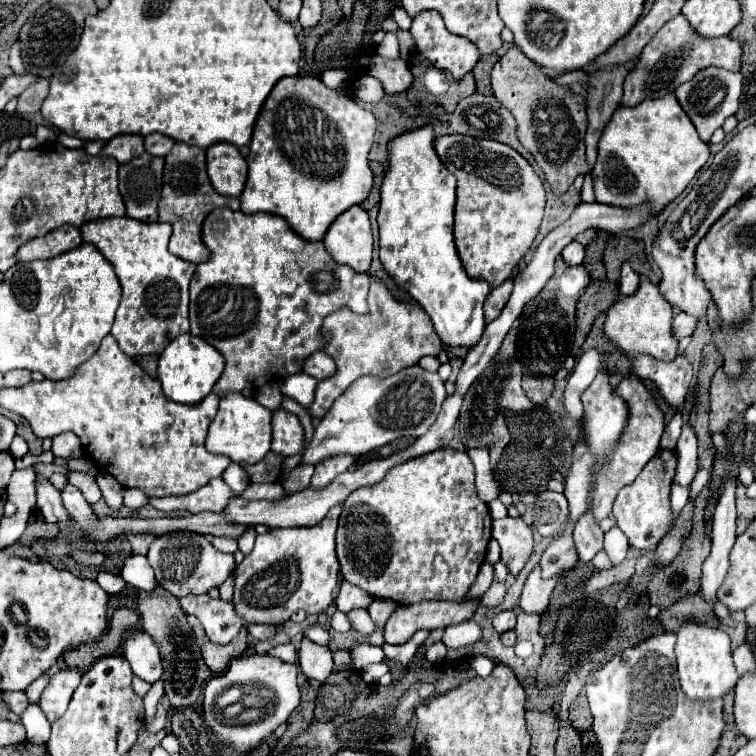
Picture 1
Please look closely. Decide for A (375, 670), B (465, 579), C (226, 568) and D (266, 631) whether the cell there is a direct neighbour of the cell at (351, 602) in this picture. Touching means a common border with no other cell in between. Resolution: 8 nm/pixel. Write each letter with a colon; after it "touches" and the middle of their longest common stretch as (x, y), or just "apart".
A: apart
B: touches (359, 587)
C: apart
D: apart

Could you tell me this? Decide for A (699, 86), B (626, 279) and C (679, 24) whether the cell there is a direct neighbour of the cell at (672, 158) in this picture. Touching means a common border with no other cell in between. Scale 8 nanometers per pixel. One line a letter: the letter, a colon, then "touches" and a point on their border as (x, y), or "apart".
A: touches (689, 119)
B: apart
C: touches (645, 99)

